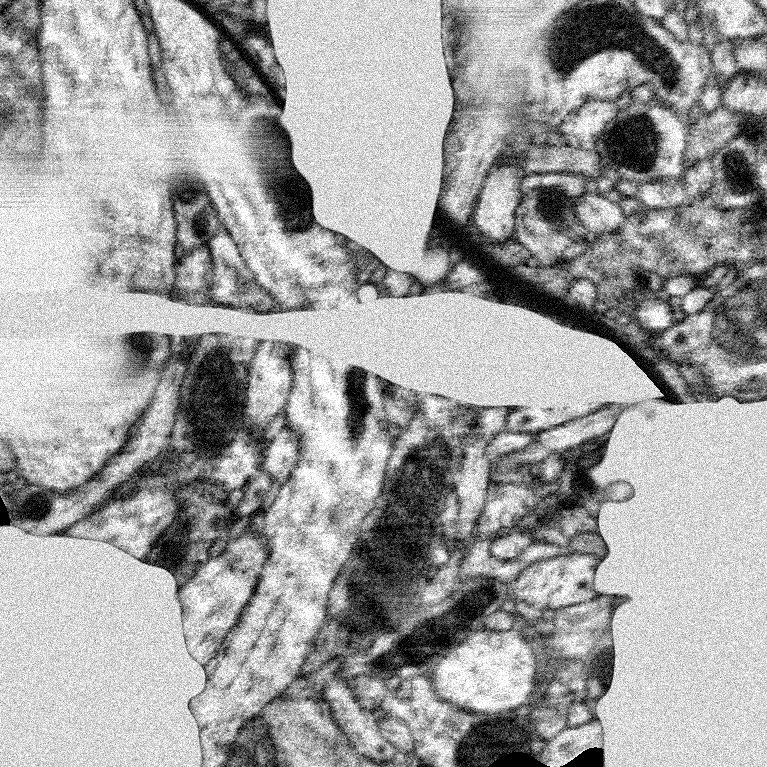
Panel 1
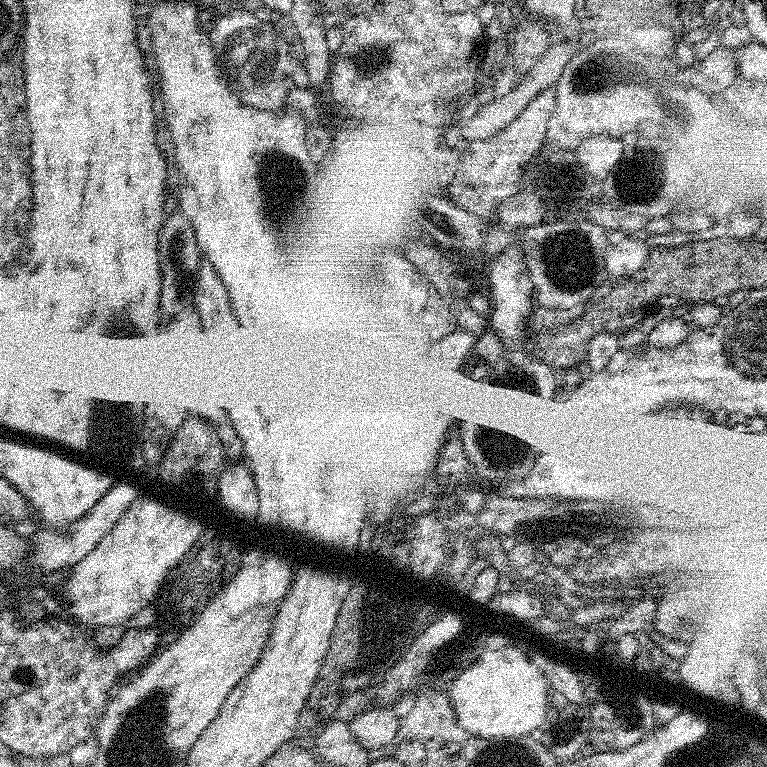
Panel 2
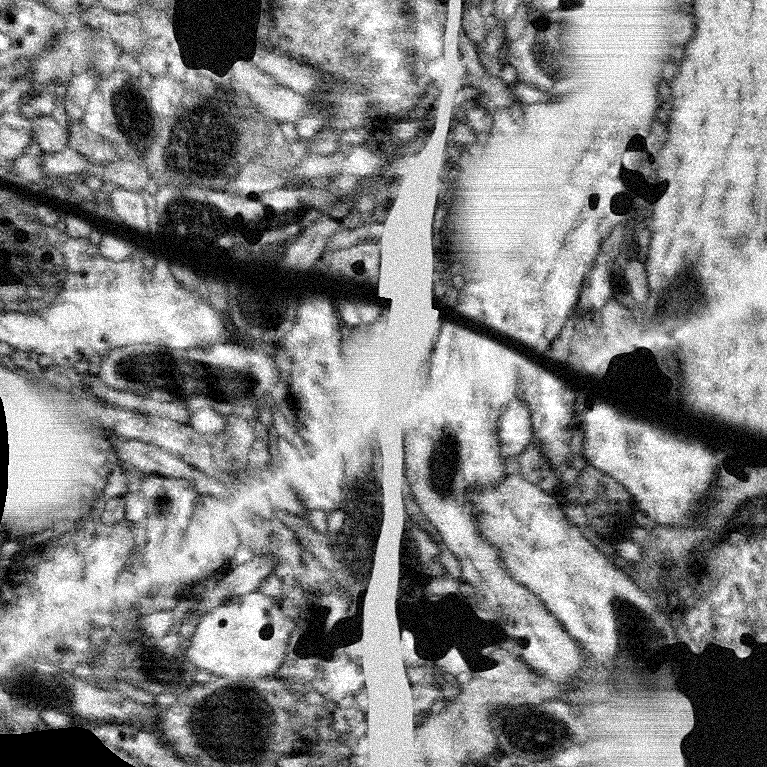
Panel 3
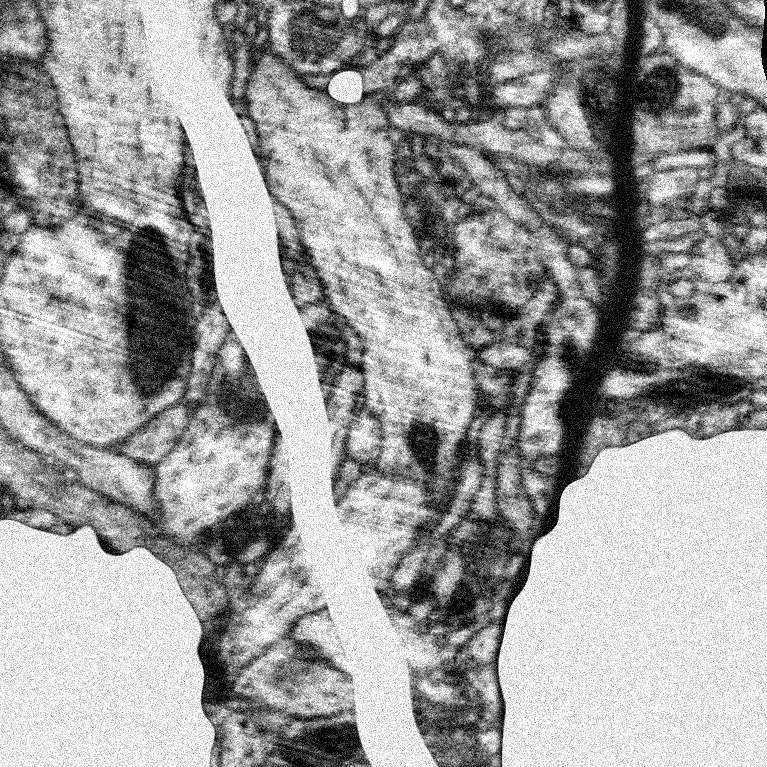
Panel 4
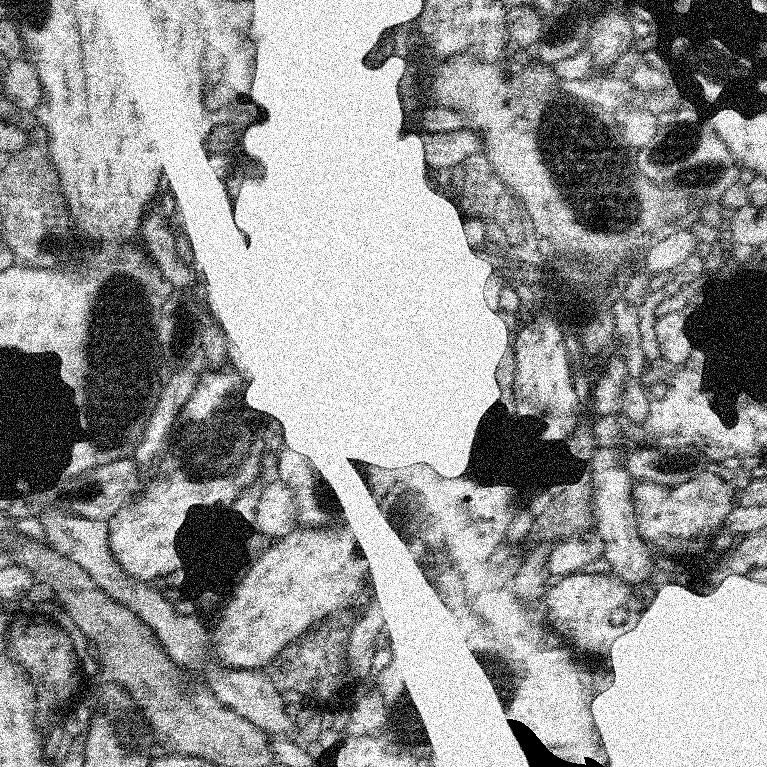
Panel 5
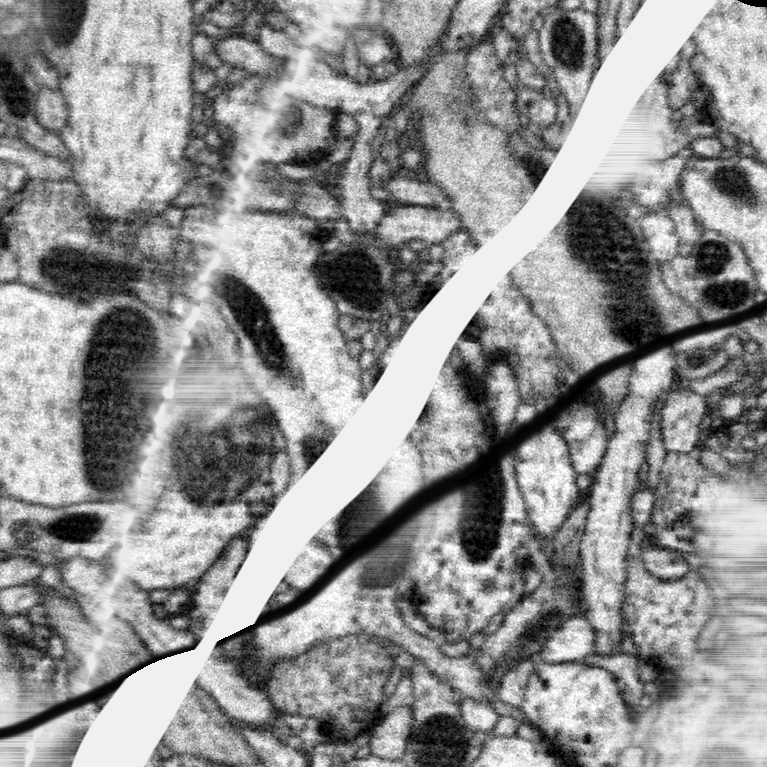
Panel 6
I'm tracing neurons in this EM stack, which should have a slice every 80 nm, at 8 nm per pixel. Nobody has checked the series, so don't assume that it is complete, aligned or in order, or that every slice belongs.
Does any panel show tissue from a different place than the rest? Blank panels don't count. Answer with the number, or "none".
none

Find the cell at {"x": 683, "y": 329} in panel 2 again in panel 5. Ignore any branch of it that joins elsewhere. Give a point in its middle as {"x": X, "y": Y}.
{"x": 672, "y": 331}

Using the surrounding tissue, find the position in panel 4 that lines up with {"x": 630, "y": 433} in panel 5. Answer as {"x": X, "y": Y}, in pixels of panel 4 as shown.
{"x": 656, "y": 359}

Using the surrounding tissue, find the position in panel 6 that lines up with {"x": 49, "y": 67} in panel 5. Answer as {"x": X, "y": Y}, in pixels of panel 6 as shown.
{"x": 71, "y": 85}

